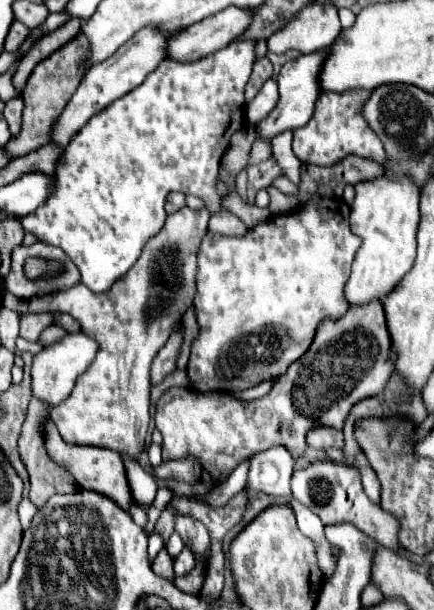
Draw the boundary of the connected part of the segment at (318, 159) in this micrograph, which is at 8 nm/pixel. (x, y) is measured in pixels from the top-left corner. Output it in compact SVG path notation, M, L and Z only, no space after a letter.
M350 89L350 93L322 93L316 103L314 117L304 127L294 131L292 141L294 155L302 163L320 167L330 167L348 155L358 155L378 163L384 161L386 155L382 141L376 137L376 133L368 127L366 119L362 117L362 105L368 101L368 97L370 93L354 89Z

